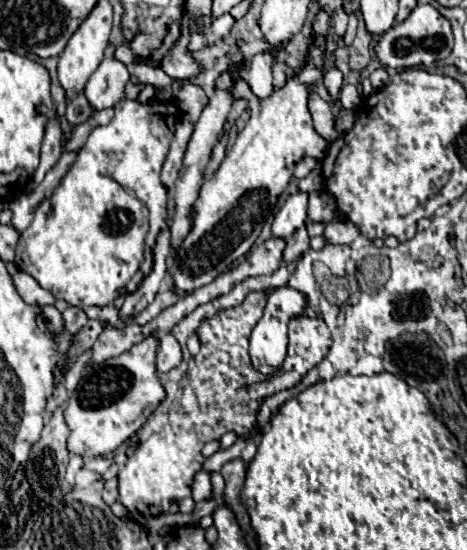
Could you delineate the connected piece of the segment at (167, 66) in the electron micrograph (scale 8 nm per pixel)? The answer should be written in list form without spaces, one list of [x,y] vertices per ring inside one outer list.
[[[184,16],[182,20],[182,34],[178,38],[178,42],[174,44],[174,48],[164,56],[162,60],[162,70],[176,78],[176,80],[182,80],[182,78],[192,78],[200,72],[200,66],[190,58],[188,50],[186,50],[186,44],[188,44],[188,38],[190,38],[190,32],[188,32],[188,18]]]

